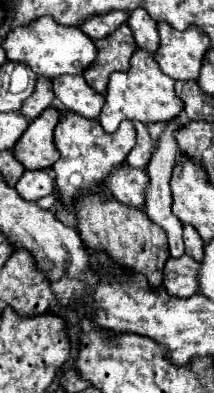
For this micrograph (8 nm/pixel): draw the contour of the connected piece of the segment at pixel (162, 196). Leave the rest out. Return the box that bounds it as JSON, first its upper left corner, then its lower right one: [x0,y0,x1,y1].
[144,118,184,258]

